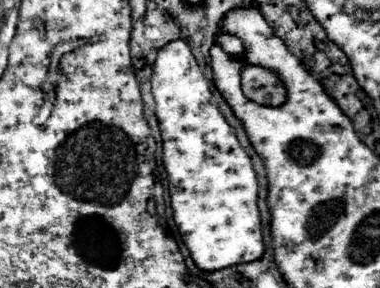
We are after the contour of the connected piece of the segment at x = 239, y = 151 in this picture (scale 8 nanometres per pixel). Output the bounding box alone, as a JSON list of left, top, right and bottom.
[151,41,265,271]

